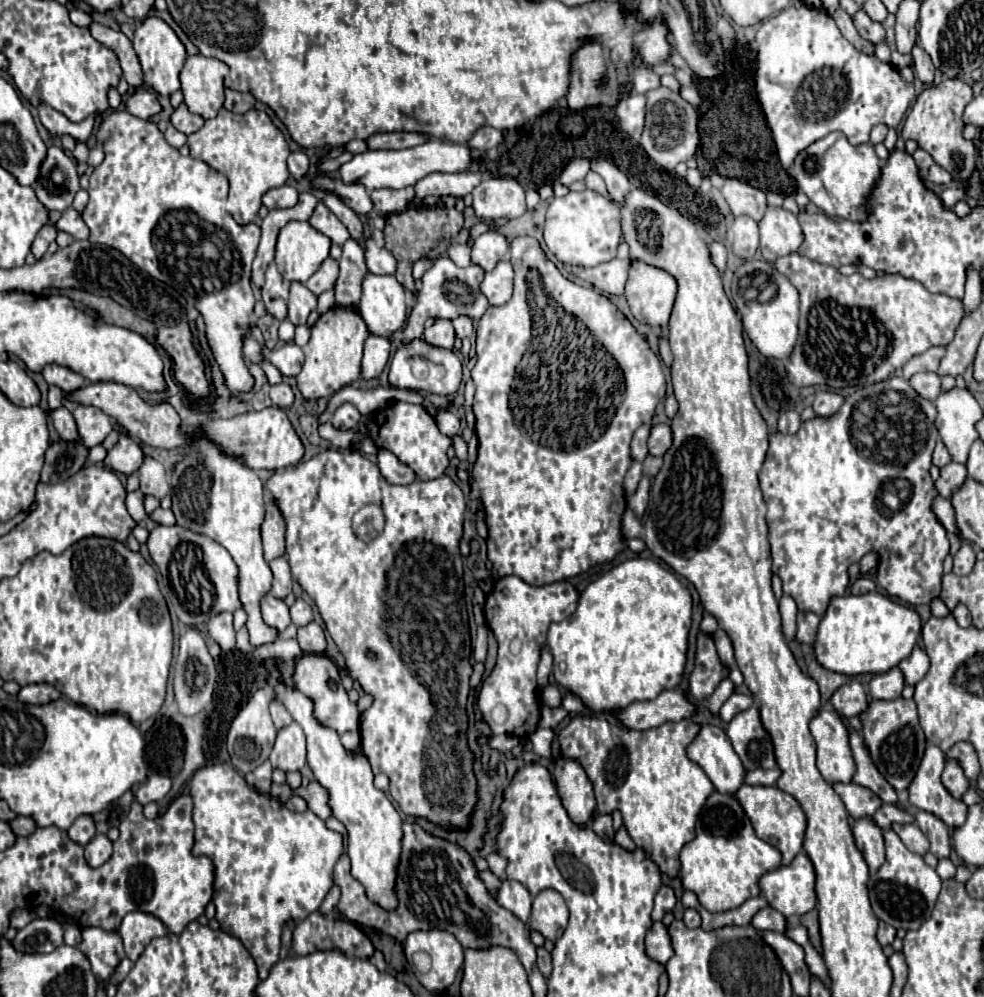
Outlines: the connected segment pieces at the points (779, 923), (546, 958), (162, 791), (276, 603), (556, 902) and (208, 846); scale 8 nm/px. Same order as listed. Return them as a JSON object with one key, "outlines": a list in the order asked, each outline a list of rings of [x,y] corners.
{"outlines":[[[[764,907],[752,917],[750,925],[756,931],[778,931],[778,933],[782,933],[786,929],[786,919],[782,913],[774,911],[772,907]]],[[[544,947],[538,949],[538,969],[540,969],[540,973],[542,973],[544,977],[550,977],[550,971],[552,971],[552,957],[550,957],[550,953],[548,953]]],[[[150,775],[146,783],[142,783],[136,791],[136,799],[140,805],[146,805],[150,801],[160,801],[164,799],[164,795],[170,791],[172,787],[172,781],[164,775]]],[[[264,595],[260,607],[262,607],[262,619],[268,627],[284,631],[290,625],[290,609],[282,599],[276,599],[272,595]]],[[[544,889],[534,897],[530,927],[542,933],[546,939],[556,941],[568,923],[568,907],[554,889]]],[[[230,763],[198,769],[190,779],[190,797],[196,825],[192,855],[206,855],[214,863],[216,921],[242,941],[264,981],[279,960],[284,923],[306,919],[330,891],[332,869],[344,851],[342,835],[330,831],[312,811],[290,811],[272,795],[248,787]]]]}

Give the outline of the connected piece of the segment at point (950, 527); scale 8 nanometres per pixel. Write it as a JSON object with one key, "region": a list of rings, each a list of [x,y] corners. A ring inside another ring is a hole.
{"region":[[[936,495],[936,497],[934,497],[934,503],[932,503],[932,511],[934,511],[936,519],[944,525],[946,531],[958,533],[956,521],[954,521],[954,509],[952,509],[952,505],[950,505],[948,499],[942,499],[940,495]]]}

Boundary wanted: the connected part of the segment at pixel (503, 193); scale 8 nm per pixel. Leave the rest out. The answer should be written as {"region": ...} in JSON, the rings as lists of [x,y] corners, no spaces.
{"region":[[[488,177],[484,179],[474,191],[474,211],[480,219],[484,221],[494,221],[500,217],[508,217],[508,219],[516,219],[526,211],[526,197],[524,197],[524,189],[522,185],[512,179],[512,177]]]}

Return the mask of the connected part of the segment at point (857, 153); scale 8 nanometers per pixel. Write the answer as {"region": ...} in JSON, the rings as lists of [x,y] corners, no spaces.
{"region":[[[838,131],[818,139],[808,149],[804,149],[794,165],[790,167],[790,177],[796,179],[798,189],[808,195],[808,199],[834,219],[850,219],[850,221],[866,221],[868,219],[868,199],[874,183],[878,183],[878,175],[882,171],[880,159],[872,145],[850,145],[846,137]]]}

